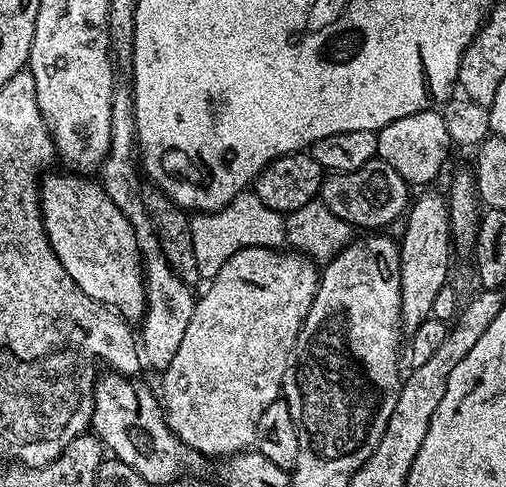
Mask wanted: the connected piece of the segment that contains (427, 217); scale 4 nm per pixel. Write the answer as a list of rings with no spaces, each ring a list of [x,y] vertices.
[[[444,193],[417,197],[404,215],[405,231],[399,237],[401,252],[401,325],[412,332],[433,313],[435,296],[450,281],[449,204]]]

